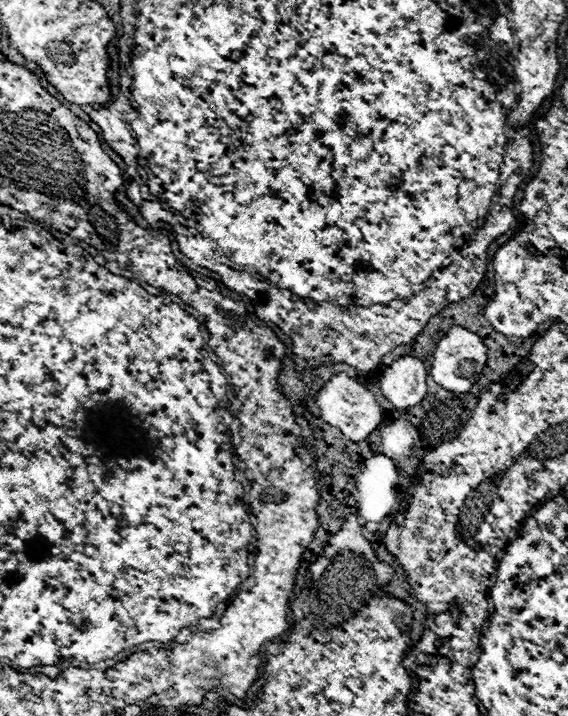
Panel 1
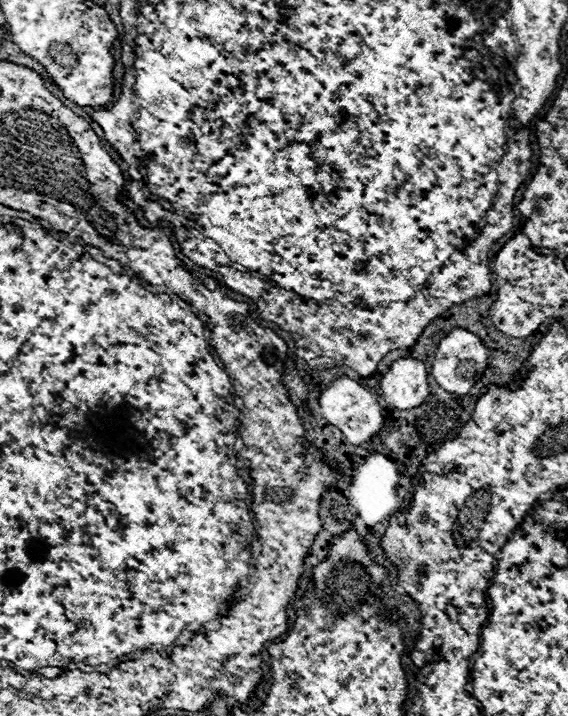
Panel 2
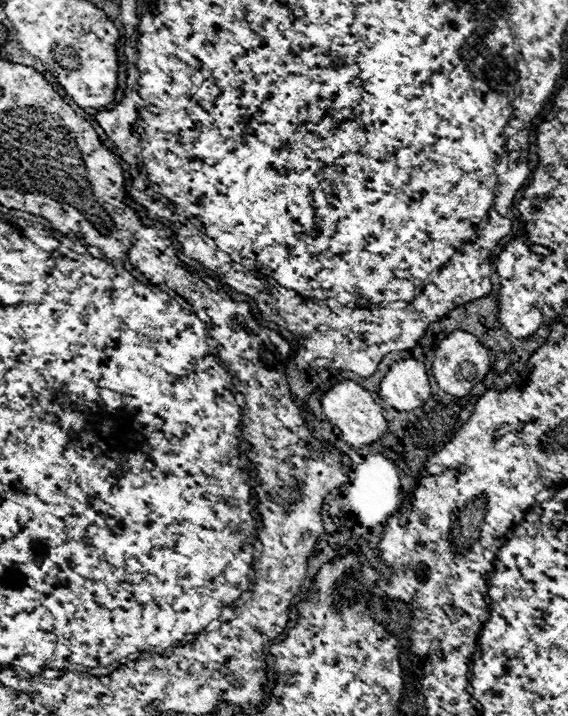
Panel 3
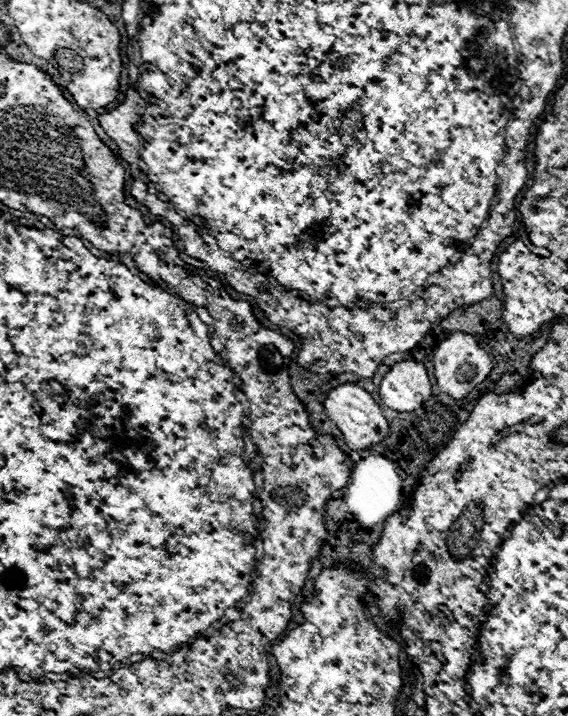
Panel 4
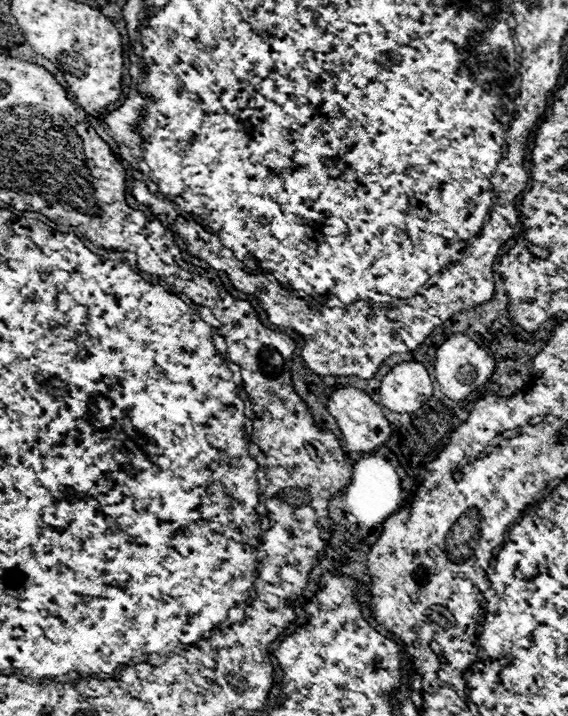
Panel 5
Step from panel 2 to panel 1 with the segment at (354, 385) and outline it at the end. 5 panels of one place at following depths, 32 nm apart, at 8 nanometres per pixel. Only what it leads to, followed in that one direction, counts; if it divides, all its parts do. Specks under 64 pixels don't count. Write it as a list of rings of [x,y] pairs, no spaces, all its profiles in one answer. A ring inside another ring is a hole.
[[[340,372],[336,376],[332,376],[314,396],[316,406],[320,410],[320,416],[334,428],[338,428],[346,438],[350,438],[352,442],[360,442],[364,440],[372,430],[376,430],[376,426],[382,422],[382,410],[380,404],[376,402],[374,394],[364,388],[360,382],[356,382],[354,378],[350,378],[348,374]]]

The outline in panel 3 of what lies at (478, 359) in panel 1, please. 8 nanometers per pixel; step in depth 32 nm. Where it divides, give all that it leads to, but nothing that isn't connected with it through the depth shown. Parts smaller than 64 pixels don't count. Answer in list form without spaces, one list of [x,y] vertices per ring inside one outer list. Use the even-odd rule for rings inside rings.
[[[454,330],[450,332],[440,344],[438,344],[438,350],[436,350],[436,356],[434,356],[434,362],[432,362],[432,374],[438,382],[438,386],[456,396],[456,398],[462,398],[466,396],[474,384],[478,384],[486,372],[490,368],[490,358],[488,358],[488,350],[478,342],[478,338],[470,332],[464,332],[464,330]]]

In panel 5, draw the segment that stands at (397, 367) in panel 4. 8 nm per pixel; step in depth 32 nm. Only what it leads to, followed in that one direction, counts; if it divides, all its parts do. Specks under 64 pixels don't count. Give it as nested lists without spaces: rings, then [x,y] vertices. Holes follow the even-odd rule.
[[[400,362],[382,378],[378,394],[394,412],[416,412],[432,396],[432,380],[420,362]]]

